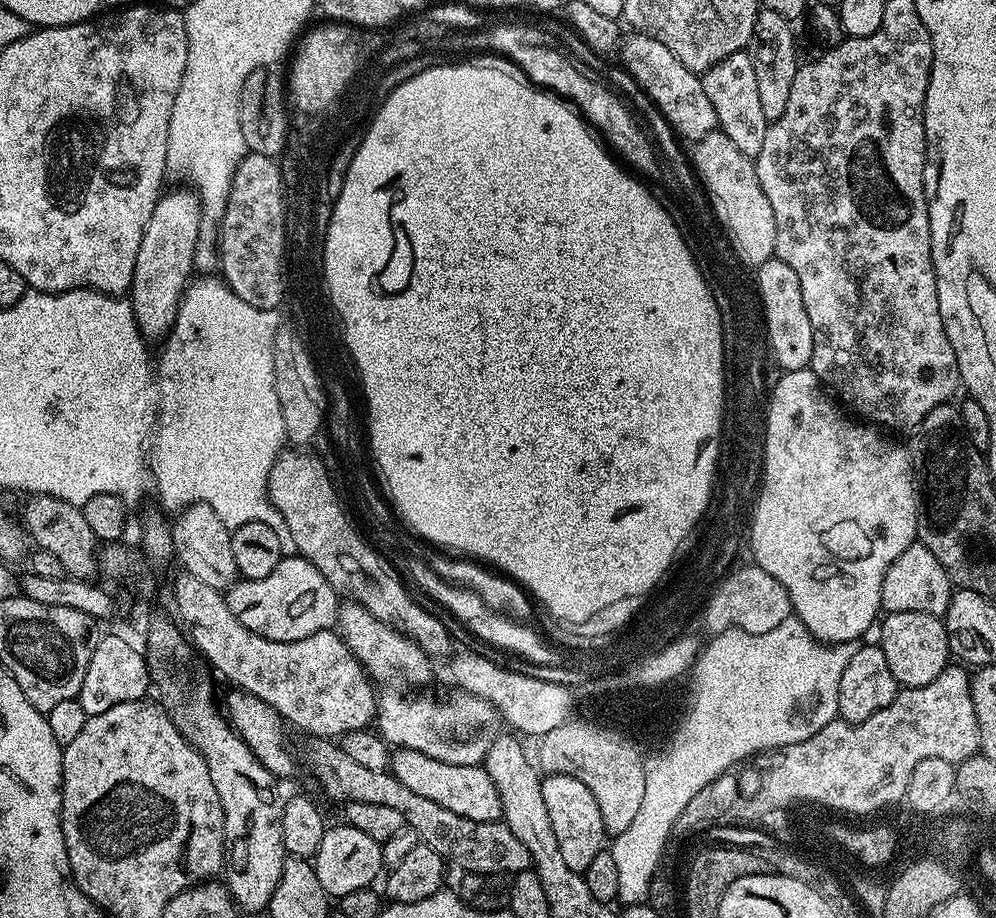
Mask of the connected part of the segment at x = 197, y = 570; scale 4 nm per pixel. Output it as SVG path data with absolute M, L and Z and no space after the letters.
M192 504L183 509L175 520L176 528L174 526L171 529L172 546L175 559L180 559L180 564L184 567L181 569L187 575L198 578L198 582L206 582L206 586L214 586L221 590L227 590L237 583L232 532L225 528L218 514L214 514L214 510L208 504Z

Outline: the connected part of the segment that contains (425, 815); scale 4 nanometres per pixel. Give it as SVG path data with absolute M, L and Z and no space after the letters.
M324 738L311 741L312 749L308 752L308 760L312 763L312 772L324 783L324 792L332 800L343 802L374 802L375 805L390 806L404 814L405 825L418 830L420 843L429 844L449 865L457 864L465 873L477 872L483 876L508 876L517 872L526 872L532 868L532 855L522 842L518 842L515 834L503 822L474 822L470 818L462 818L462 814L454 814L454 810L445 810L438 802L430 802L430 798L422 798L422 794L414 794L414 790L402 786L396 776L388 772L366 770L366 766L358 766L354 758L350 758L335 743Z

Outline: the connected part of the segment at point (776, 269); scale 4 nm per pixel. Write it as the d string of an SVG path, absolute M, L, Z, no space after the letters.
M773 258L755 269L754 279L762 309L762 324L768 327L768 344L772 347L773 358L781 364L784 372L809 367L814 350L814 334L810 334L810 318L802 302L802 285L798 282L798 274L794 274L786 262Z

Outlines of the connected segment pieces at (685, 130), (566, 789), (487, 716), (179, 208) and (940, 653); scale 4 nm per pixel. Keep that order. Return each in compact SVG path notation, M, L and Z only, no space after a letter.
M632 34L622 44L622 56L628 59L626 71L636 81L657 110L668 120L677 137L691 142L706 139L712 132L717 131L718 123L714 106L704 89L703 79L689 68L682 66L662 42L658 42L643 34Z
M548 774L541 779L540 789L542 802L546 802L546 814L550 817L550 827L554 829L554 838L558 838L562 859L570 870L584 873L590 861L606 848L602 810L594 794L590 794L590 786L586 786L586 782L578 782L578 778L573 776Z
M452 690L441 700L435 700L432 696L380 692L374 728L380 739L393 749L405 748L426 754L426 758L434 758L450 766L474 766L487 761L490 746L501 735L502 721L493 704L469 692Z
M184 187L176 188L173 192L165 191L161 195L160 201L154 206L154 214L150 214L150 222L146 222L146 230L142 234L142 246L138 246L138 258L130 287L130 303L141 333L148 338L160 335L163 337L171 329L184 290L193 279L196 268L196 248L202 239L200 233L202 209L199 195L191 187Z
M890 612L879 621L879 628L878 647L882 654L886 654L886 663L890 665L890 674L894 674L897 685L921 688L926 682L934 682L934 678L949 667L948 635L941 617L917 612Z

